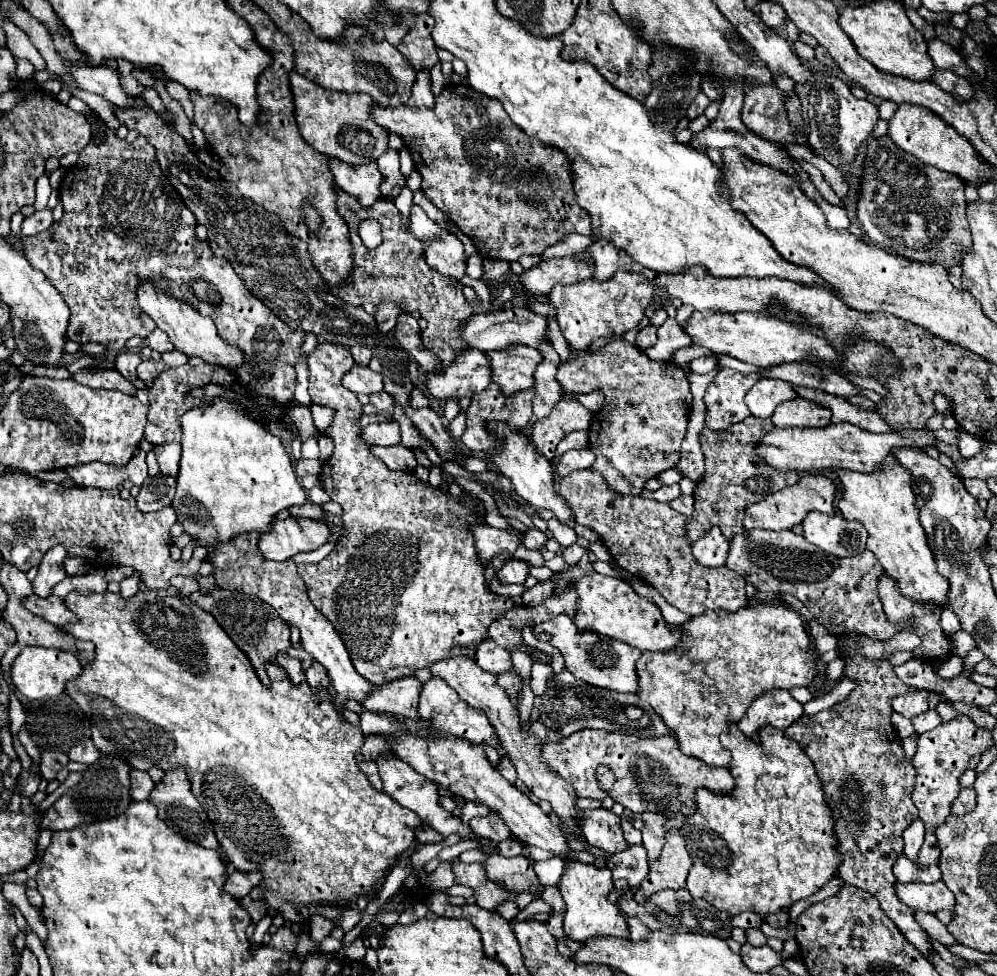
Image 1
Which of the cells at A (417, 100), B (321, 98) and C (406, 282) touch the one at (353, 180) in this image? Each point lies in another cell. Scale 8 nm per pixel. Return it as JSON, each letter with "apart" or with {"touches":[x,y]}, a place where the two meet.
{"A":"apart","B":{"touches":[349,163]},"C":{"touches":[358,201]}}

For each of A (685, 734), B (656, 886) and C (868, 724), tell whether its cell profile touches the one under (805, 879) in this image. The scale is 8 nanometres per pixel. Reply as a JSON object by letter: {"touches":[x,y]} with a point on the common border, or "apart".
{"A":{"touches":[723,745]},"B":{"touches":[688,855]},"C":{"touches":[824,795]}}

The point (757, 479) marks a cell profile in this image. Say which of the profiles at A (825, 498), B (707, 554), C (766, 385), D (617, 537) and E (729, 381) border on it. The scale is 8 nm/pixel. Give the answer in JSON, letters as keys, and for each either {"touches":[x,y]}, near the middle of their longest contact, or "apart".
{"A":{"touches":[764,498]},"B":{"touches":[708,531]},"C":{"touches":[760,418]},"D":{"touches":[687,531]},"E":{"touches":[726,429]}}

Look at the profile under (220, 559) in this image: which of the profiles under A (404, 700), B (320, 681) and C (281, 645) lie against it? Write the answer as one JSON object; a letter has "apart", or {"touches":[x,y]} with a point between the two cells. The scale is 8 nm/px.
{"A":{"touches":[366,696]},"B":{"touches":[324,669]},"C":{"touches":[260,599]}}

